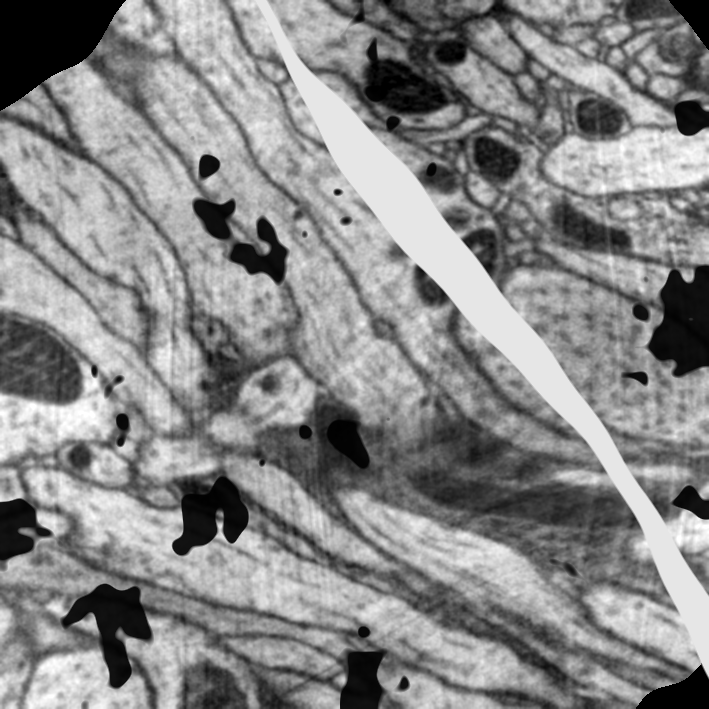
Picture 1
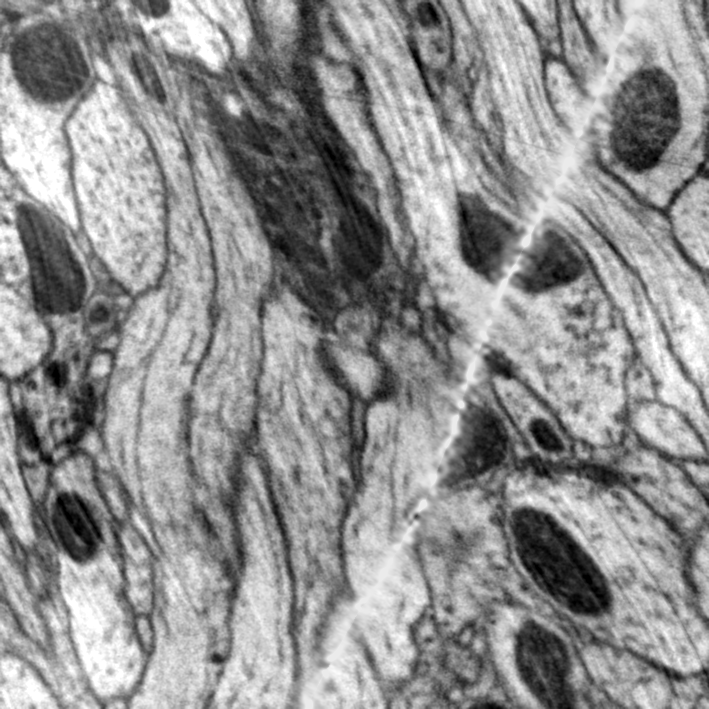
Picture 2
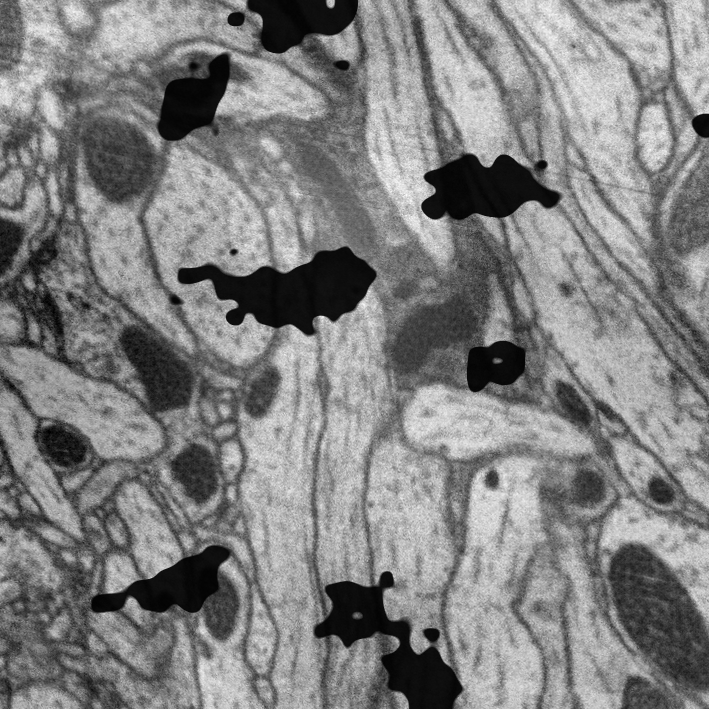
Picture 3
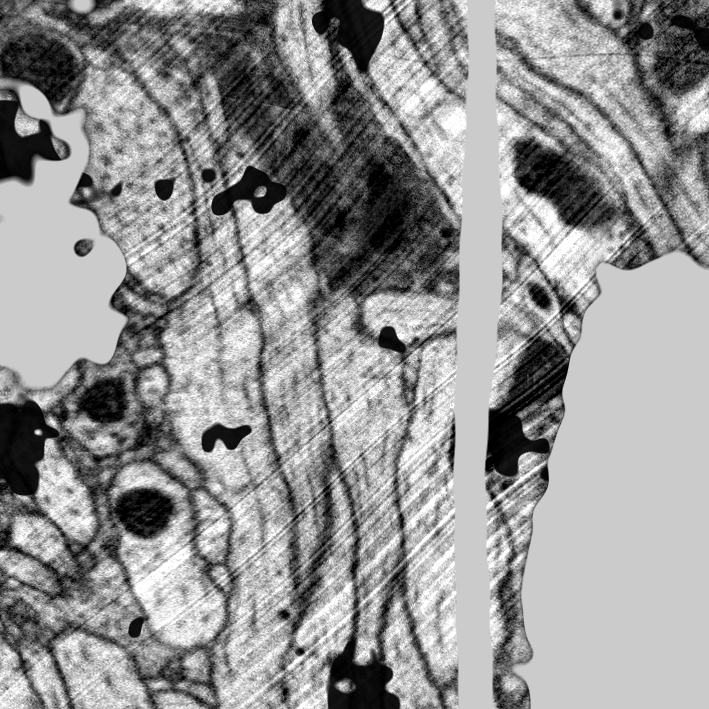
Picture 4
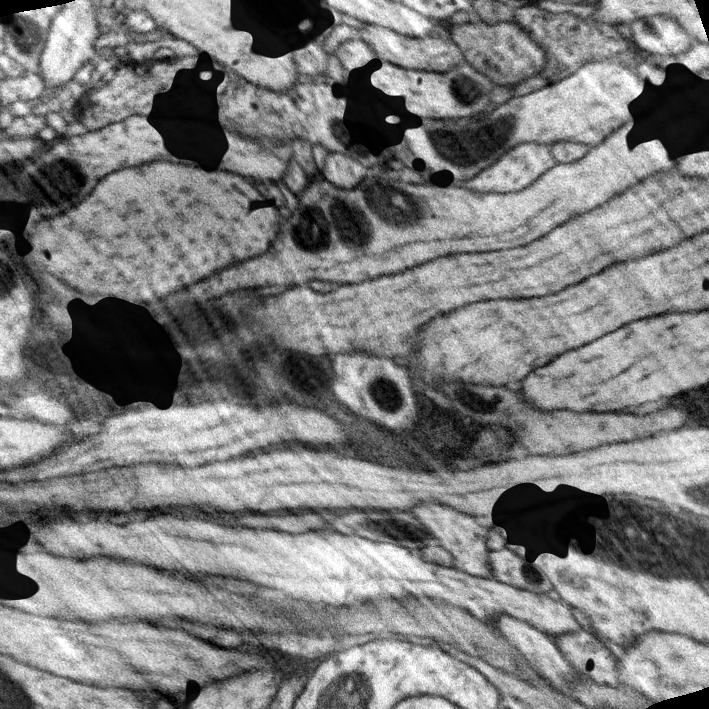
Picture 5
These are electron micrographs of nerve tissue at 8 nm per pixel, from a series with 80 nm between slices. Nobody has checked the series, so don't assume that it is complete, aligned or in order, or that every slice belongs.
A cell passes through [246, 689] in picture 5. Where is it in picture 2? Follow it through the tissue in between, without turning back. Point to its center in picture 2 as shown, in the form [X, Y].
[565, 94]

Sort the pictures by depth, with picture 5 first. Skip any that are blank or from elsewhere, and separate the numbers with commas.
5, 1, 3, 4, 2

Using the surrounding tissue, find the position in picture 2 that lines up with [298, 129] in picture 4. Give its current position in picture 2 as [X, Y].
[274, 173]

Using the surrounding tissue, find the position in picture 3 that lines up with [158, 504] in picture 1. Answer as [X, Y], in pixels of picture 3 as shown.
[614, 413]

